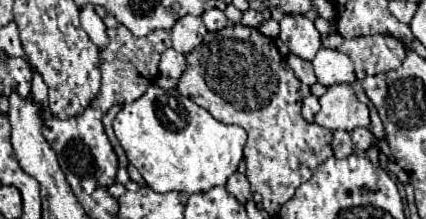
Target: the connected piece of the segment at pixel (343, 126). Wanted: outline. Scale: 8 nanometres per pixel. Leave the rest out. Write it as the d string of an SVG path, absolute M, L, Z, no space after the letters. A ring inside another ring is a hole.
M333 84L327 92L319 98L321 110L315 114L315 122L329 130L347 130L353 132L355 128L367 128L369 122L369 108L359 102L351 84Z

